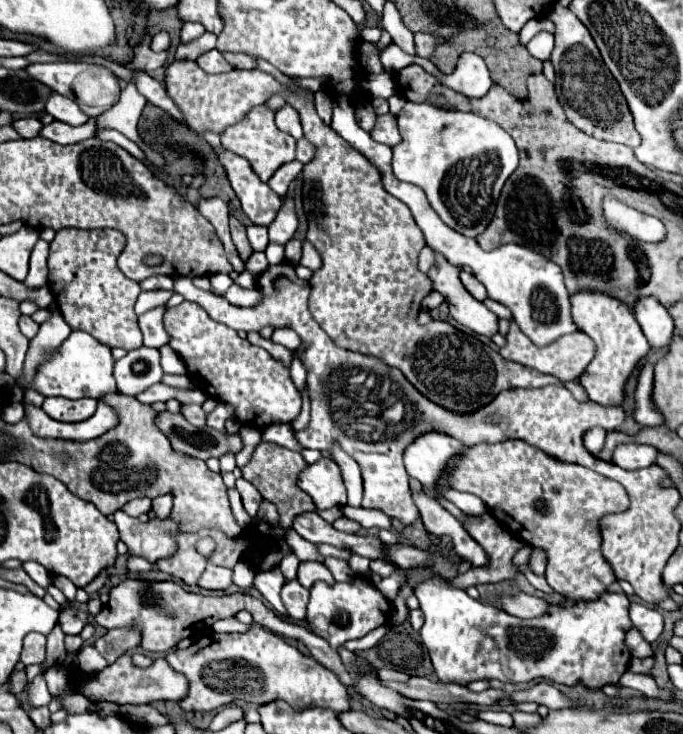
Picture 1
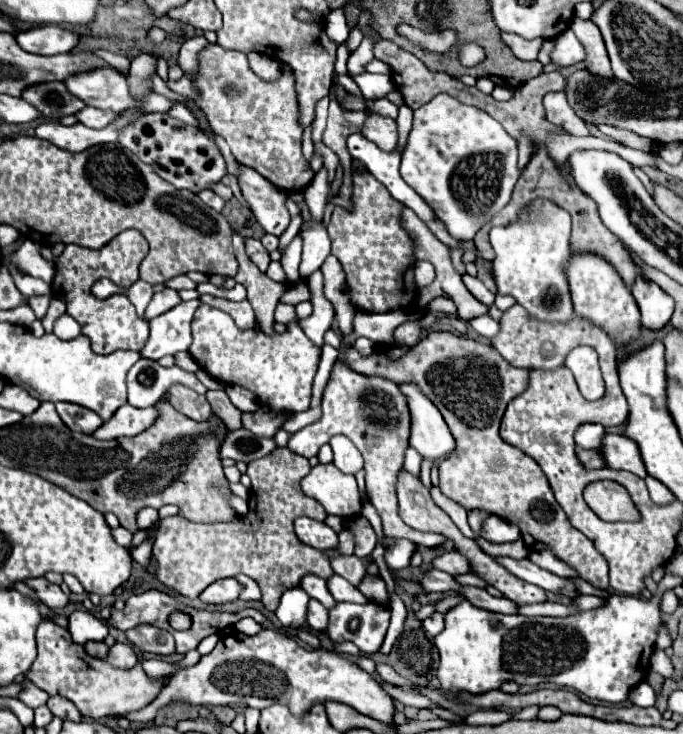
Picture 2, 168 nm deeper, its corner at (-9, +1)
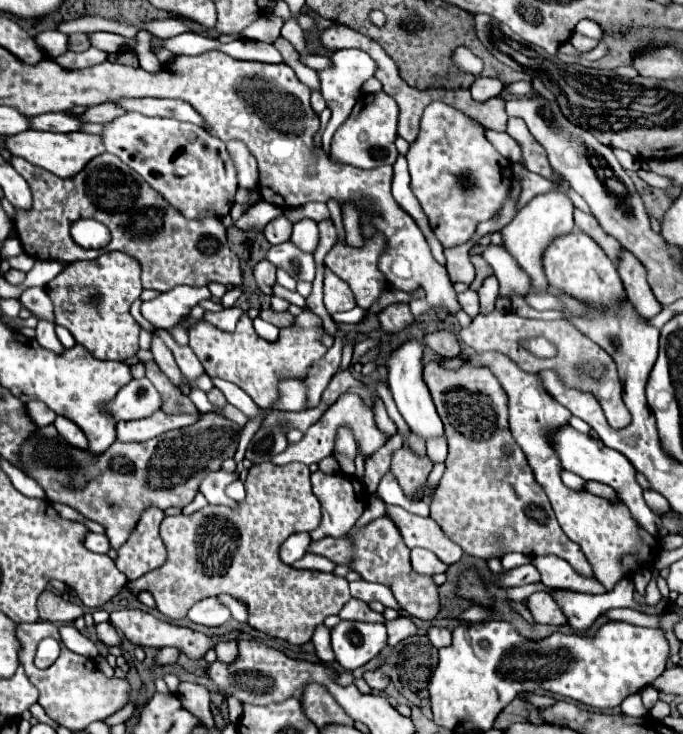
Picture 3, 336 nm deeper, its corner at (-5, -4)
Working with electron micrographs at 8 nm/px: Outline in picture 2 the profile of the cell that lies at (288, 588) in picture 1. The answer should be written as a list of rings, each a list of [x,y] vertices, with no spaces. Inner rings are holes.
[[[310,600],[308,604],[308,626],[316,632],[326,632],[328,610],[318,600]]]

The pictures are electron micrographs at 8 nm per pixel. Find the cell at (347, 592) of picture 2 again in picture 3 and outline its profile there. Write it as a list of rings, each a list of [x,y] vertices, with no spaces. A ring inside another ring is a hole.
[[[350,599],[348,603],[344,603],[338,615],[340,619],[352,619],[352,621],[384,621],[380,613],[372,611],[370,605],[360,599]]]

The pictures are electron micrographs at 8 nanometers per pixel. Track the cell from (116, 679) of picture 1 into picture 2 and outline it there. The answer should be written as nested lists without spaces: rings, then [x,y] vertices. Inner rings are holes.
[[[50,620],[40,622],[36,630],[38,656],[28,670],[26,678],[32,680],[40,690],[50,696],[64,696],[76,704],[84,718],[104,718],[124,712],[134,712],[150,704],[156,694],[162,690],[162,680],[150,680],[142,670],[142,664],[136,664],[130,670],[110,666],[106,660],[92,658],[86,654],[84,646],[76,644],[68,630],[56,626]]]

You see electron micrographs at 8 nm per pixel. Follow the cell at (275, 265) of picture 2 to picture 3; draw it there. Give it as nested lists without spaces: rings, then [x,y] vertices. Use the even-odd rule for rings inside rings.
[[[279,284],[274,285],[273,295],[304,309],[304,313],[294,317],[294,321],[288,327],[280,329],[280,337],[276,341],[266,341],[266,339],[258,337],[258,333],[252,327],[252,319],[248,315],[242,315],[234,333],[220,331],[218,327],[214,327],[206,321],[198,321],[188,331],[190,349],[200,359],[206,375],[210,375],[212,379],[220,377],[224,381],[236,383],[240,389],[244,389],[256,401],[256,405],[260,409],[268,409],[278,401],[278,397],[280,397],[278,385],[284,379],[306,379],[306,371],[318,359],[322,359],[326,353],[326,347],[320,343],[320,333],[324,331],[322,321],[318,315],[314,315],[306,307],[304,297]]]

